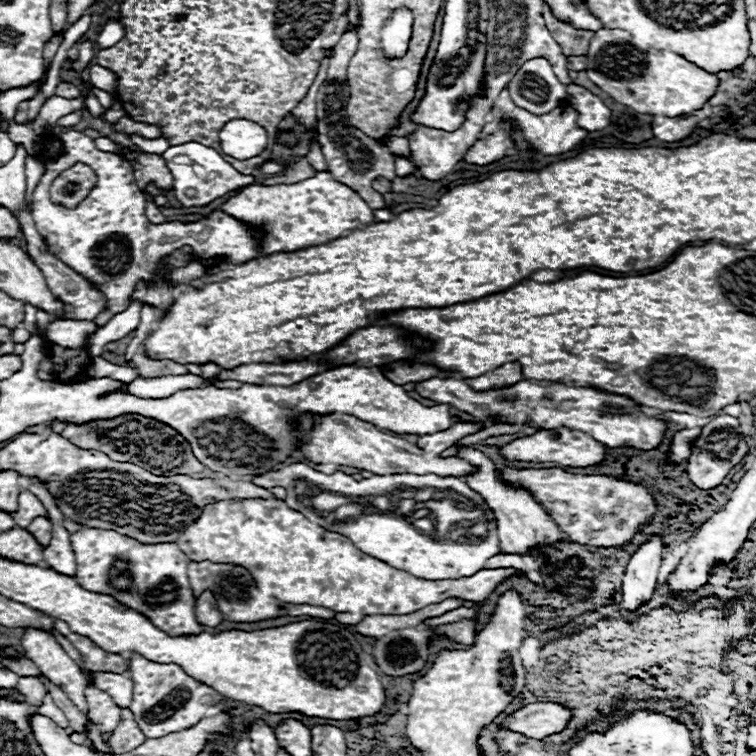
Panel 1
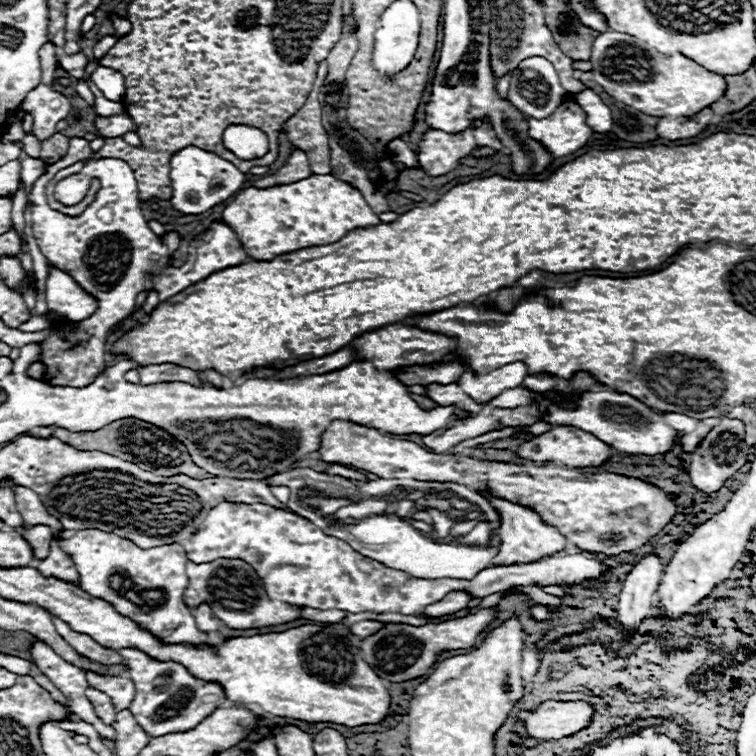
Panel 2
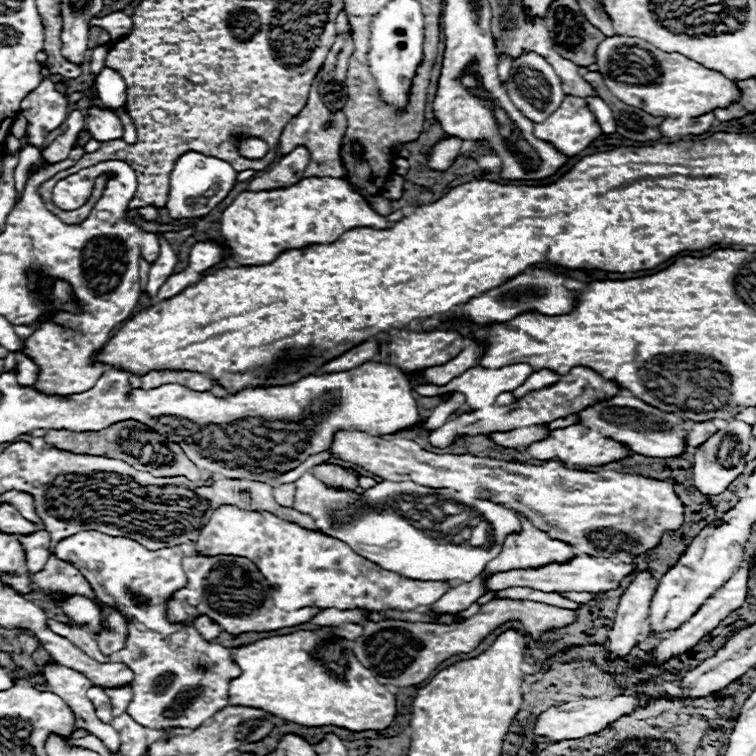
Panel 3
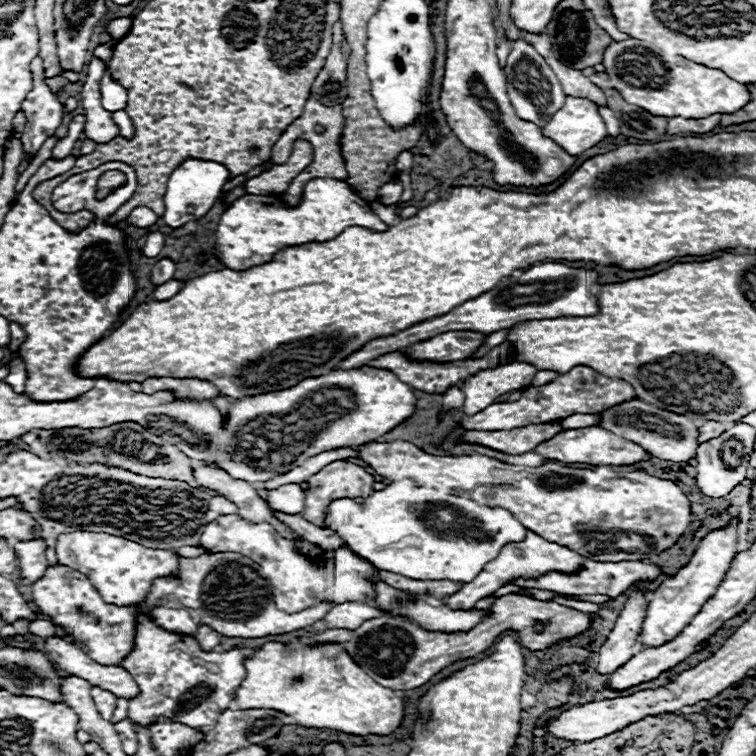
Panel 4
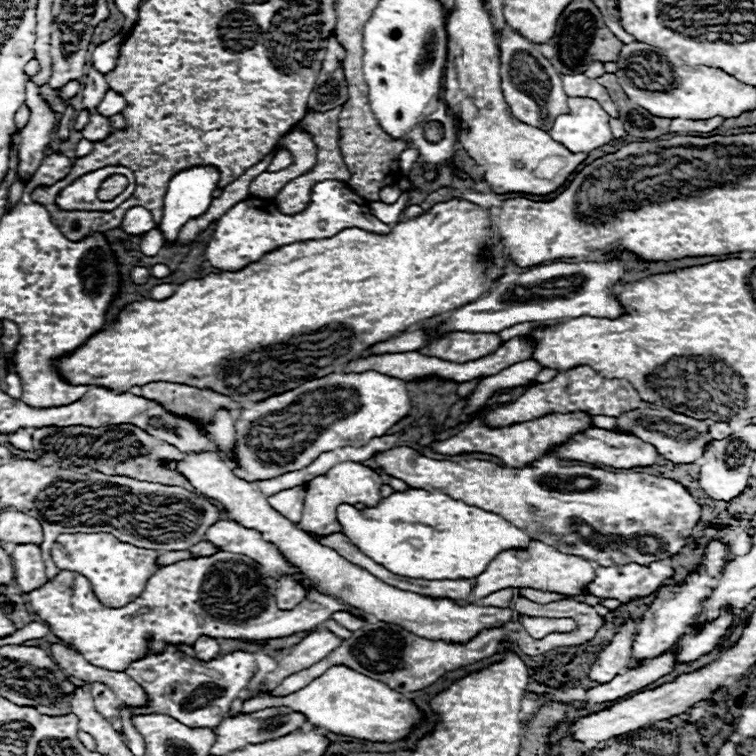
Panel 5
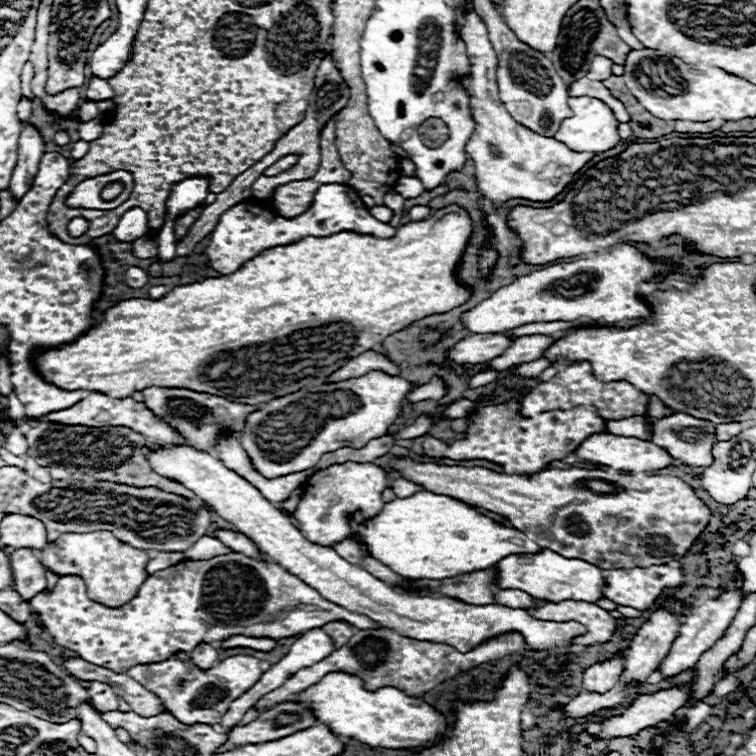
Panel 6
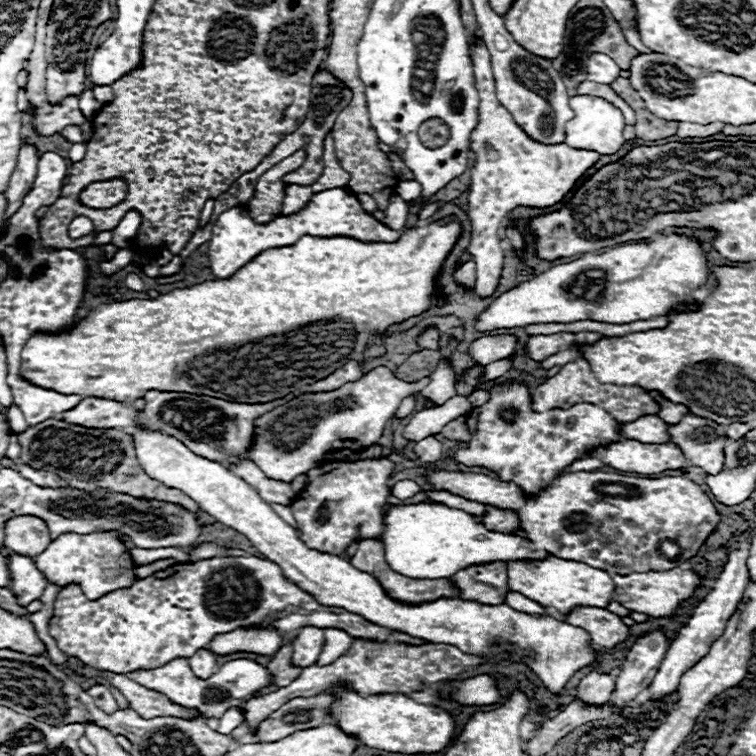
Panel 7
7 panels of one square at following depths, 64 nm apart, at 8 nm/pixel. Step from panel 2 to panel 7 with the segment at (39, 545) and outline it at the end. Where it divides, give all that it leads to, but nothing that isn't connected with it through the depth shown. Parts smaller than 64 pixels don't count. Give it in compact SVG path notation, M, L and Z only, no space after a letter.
M16 554L10 558L10 590L14 592L20 606L28 606L30 602L38 600L42 596L42 590L46 588L46 578L38 568L34 566L34 558L26 558Z

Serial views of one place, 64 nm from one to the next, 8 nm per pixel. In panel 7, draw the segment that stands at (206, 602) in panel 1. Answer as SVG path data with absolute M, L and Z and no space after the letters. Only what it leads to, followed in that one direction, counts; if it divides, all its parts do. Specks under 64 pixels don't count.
M206 648L202 652L196 652L190 660L188 660L192 672L198 676L198 678L210 678L214 674L214 668L216 668L216 656L212 652L208 652Z

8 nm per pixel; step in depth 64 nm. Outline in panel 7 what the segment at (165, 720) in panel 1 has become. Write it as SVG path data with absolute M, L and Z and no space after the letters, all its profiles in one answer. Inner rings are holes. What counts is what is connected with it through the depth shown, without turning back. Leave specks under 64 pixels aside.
M96 532L96 534L60 534L50 546L36 556L36 568L44 574L44 578L60 588L68 584L78 584L82 592L90 600L98 600L106 592L128 588L136 582L134 578L134 562L130 558L130 544L118 542L110 532ZM182 658L172 660L170 664L166 664L162 668L156 668L154 672L130 672L126 676L130 680L142 684L144 688L150 688L150 690L156 690L156 692L166 692L166 696L170 696L170 700L174 700L174 704L182 704L184 708L196 708L198 712L202 712L208 718L222 716L236 700L242 700L242 698L254 694L260 688L270 684L268 670L264 666L252 662L252 660L226 662L208 680L198 680L190 670L188 660L182 660Z

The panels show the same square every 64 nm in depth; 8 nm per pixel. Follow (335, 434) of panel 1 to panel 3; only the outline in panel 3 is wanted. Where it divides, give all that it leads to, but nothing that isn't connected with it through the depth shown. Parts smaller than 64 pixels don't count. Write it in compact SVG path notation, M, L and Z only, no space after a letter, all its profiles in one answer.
M340 432L330 452L384 480L414 480L430 488L470 490L476 498L516 510L550 538L558 538L596 558L644 556L660 544L664 532L678 530L684 524L684 504L674 492L674 486L640 474L620 474L612 470L584 472L564 468L560 462L534 466L472 454L432 454L412 440L384 440L360 432Z

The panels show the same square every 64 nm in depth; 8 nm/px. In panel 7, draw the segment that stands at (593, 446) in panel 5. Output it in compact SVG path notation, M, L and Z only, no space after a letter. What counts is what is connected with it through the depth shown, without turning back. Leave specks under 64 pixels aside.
M620 440L608 448L598 448L592 456L620 472L638 472L646 476L690 466L690 460L672 442L642 444L638 440Z

